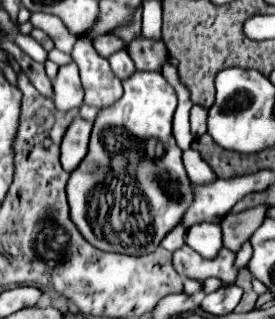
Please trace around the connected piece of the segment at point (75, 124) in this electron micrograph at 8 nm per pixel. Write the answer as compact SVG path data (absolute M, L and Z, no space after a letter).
M74 118L72 124L68 126L68 132L64 134L64 140L60 144L60 162L62 168L70 174L74 172L74 168L82 162L82 158L86 156L88 150L88 138L90 138L90 130L92 130L92 122L84 120L84 118Z

